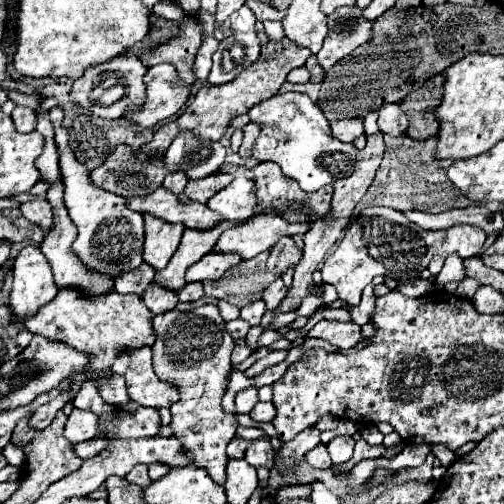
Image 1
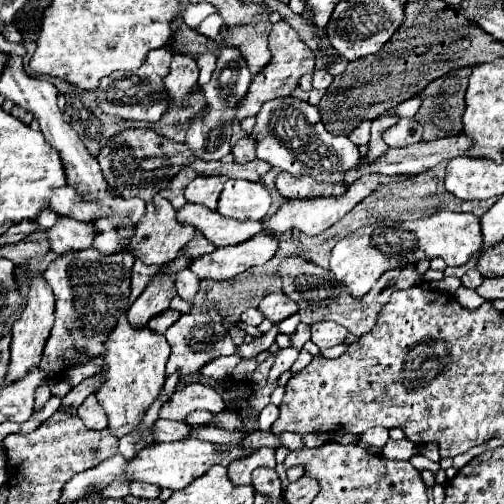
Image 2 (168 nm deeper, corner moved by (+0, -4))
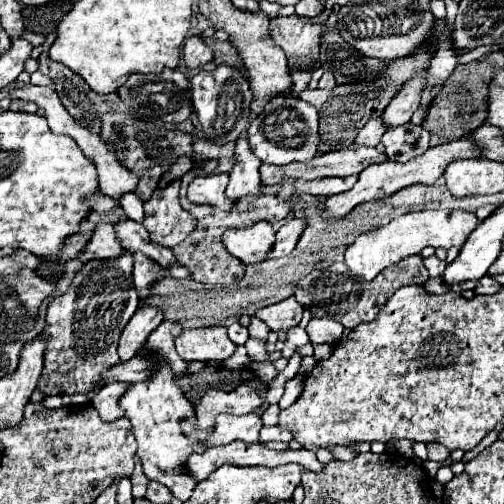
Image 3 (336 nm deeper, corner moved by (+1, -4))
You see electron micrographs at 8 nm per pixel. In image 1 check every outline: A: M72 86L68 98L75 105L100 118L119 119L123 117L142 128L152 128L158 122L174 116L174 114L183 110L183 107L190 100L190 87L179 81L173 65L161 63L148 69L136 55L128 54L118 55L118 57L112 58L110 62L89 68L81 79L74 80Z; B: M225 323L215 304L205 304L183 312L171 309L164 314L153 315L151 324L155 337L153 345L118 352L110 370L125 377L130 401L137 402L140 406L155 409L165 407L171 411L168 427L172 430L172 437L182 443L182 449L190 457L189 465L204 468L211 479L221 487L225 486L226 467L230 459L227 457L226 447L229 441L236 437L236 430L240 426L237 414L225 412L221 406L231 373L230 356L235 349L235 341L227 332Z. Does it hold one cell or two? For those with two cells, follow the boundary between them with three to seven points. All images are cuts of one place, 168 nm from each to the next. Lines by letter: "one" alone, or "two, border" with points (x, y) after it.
A: two, border (147, 68), (142, 75), (144, 83), (142, 103), (136, 107), (131, 107), (121, 116)
B: two, border (151, 347), (154, 373), (178, 391), (178, 399), (168, 408)

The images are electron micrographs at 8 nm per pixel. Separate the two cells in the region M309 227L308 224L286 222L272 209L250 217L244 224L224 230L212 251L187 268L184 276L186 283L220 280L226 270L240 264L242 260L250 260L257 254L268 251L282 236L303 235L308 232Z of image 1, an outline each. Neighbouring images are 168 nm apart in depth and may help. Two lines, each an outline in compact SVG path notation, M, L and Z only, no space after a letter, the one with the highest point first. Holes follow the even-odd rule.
M270 209L246 219L242 225L224 230L212 252L235 254L242 260L250 260L271 249L282 236L303 235L309 227L308 224L286 222Z
M210 251L186 270L186 283L220 280L226 270L240 264L242 258L235 254Z

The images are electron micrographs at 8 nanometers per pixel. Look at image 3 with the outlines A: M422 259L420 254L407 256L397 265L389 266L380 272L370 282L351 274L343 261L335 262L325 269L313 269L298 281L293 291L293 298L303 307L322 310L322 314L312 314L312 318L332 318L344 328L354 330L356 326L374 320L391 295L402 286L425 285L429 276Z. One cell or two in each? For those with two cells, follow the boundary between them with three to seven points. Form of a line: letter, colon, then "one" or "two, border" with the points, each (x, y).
A: one

